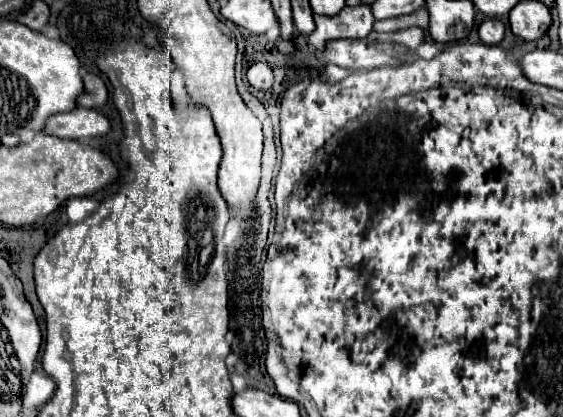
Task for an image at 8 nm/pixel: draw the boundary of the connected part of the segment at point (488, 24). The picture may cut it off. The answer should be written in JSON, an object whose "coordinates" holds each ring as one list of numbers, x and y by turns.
{"coordinates":[[493,17,493,19,485,19,479,25,479,37,485,45,499,45,503,39,503,23,501,19]]}

